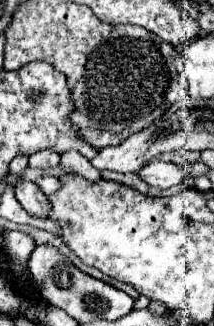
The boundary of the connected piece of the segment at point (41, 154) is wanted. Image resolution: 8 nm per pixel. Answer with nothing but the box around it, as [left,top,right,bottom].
[30,151,58,169]

